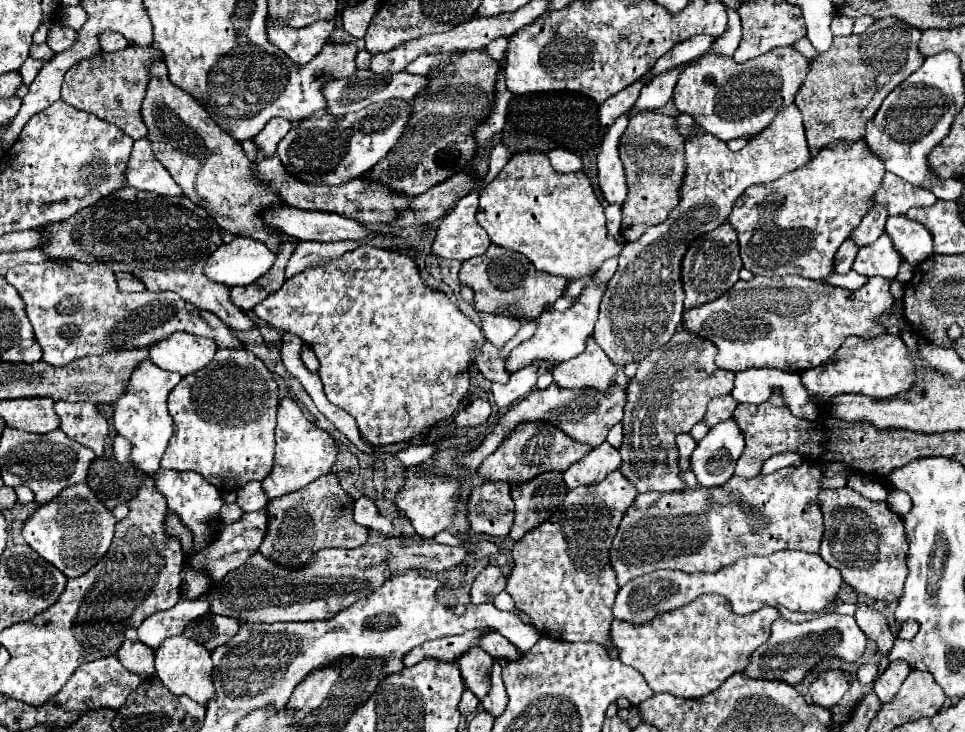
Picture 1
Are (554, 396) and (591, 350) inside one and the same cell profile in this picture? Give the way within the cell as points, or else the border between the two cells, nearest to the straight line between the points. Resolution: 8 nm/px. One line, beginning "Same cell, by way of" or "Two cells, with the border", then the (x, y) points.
Two cells, with the border (554, 382), (558, 386), (568, 388), (568, 390), (594, 388), (594, 390), (602, 392), (608, 392), (612, 382), (615, 382)

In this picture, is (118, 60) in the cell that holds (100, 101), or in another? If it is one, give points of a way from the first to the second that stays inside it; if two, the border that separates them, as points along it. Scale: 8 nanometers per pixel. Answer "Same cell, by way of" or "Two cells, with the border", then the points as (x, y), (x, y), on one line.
Same cell, by way of (106, 79)

